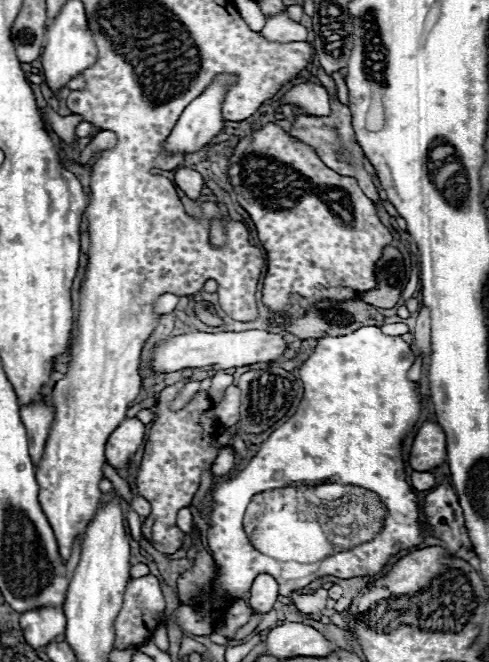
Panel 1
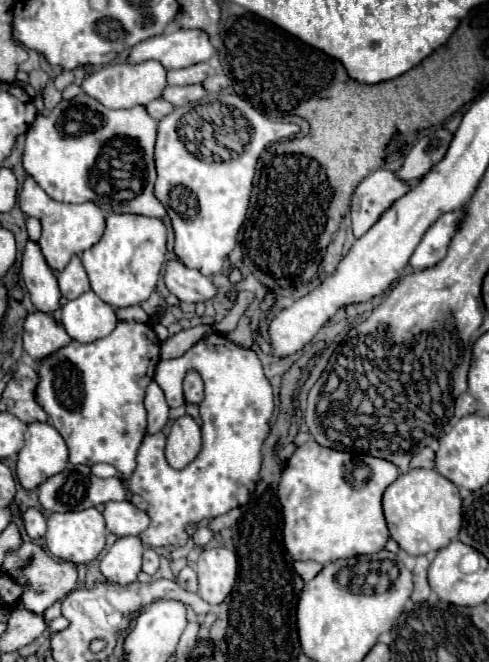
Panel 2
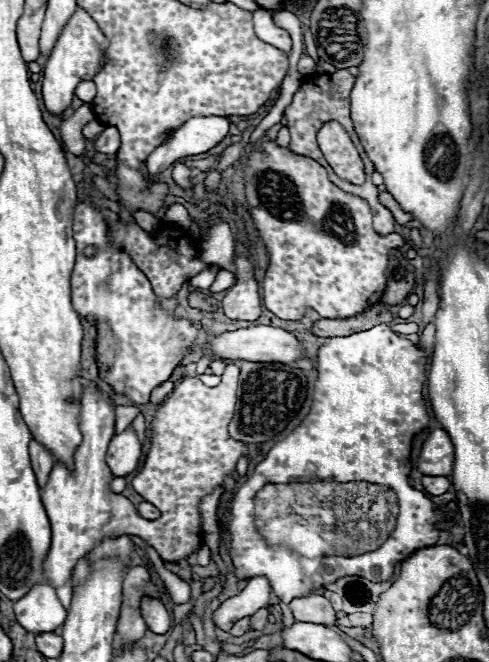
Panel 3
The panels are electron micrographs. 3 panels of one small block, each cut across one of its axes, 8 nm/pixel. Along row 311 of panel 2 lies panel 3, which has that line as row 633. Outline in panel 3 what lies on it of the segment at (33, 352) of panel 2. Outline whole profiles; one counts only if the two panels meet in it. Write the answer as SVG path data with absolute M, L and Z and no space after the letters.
M36 584L32 590L14 602L16 620L34 634L52 632L66 620L66 610L60 604L56 590L48 584Z

